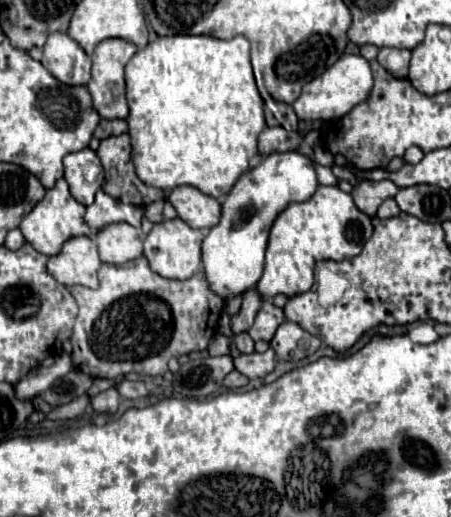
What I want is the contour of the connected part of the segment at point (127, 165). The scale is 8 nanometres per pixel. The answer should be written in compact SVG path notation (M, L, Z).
M128 134L102 140L96 154L106 170L106 182L102 186L106 194L136 206L148 206L164 198L164 192L160 188L148 186L136 176Z

